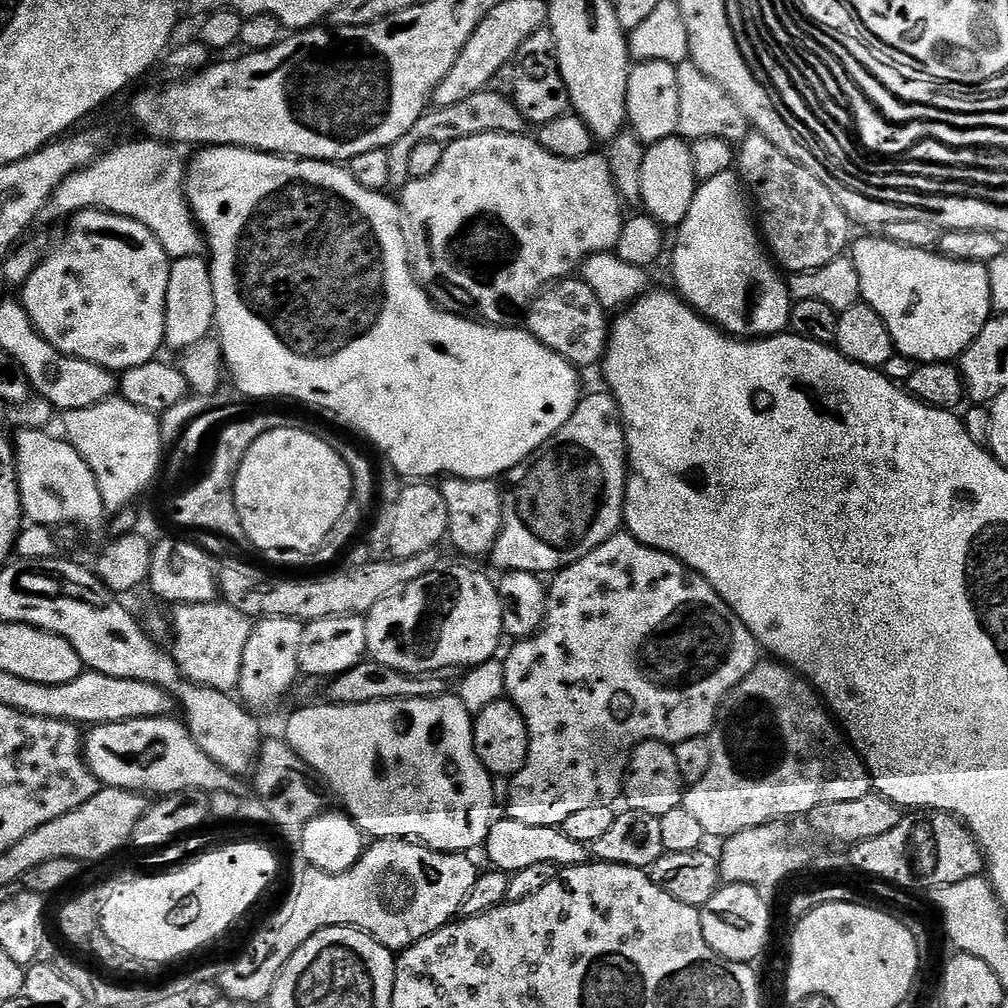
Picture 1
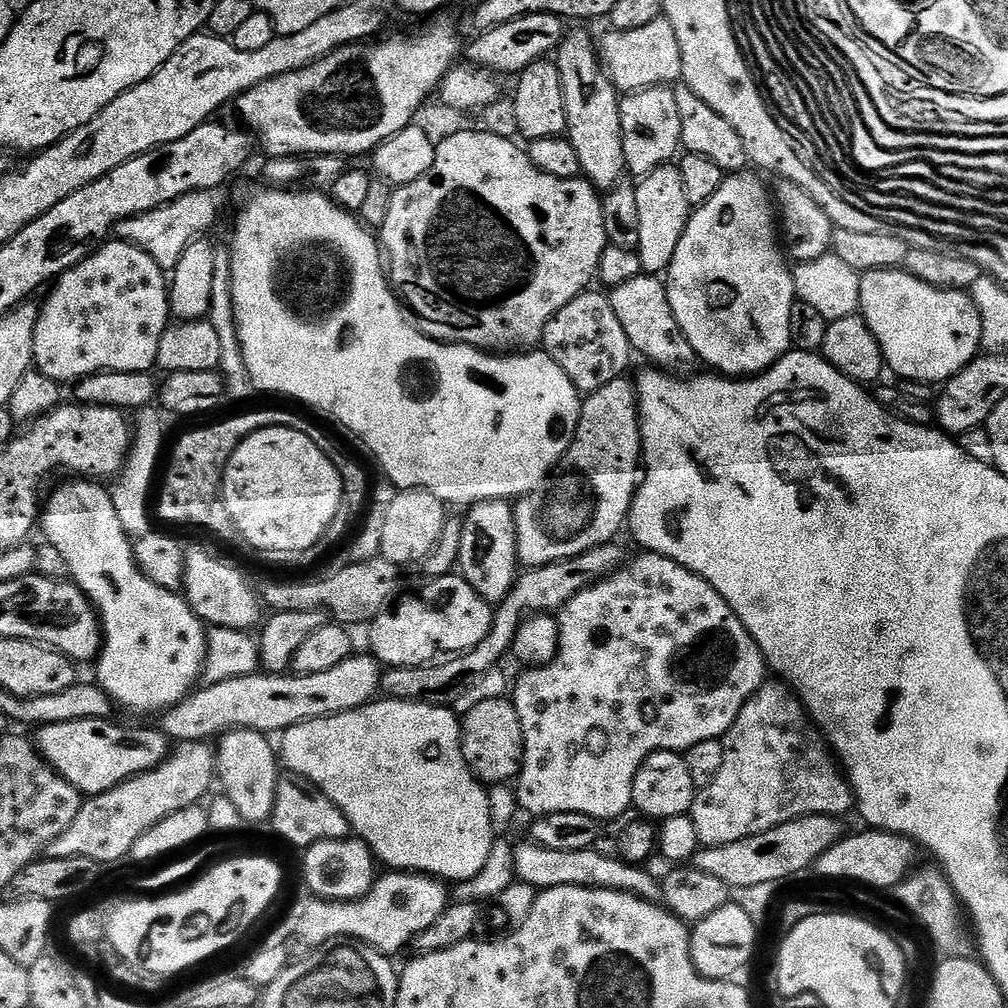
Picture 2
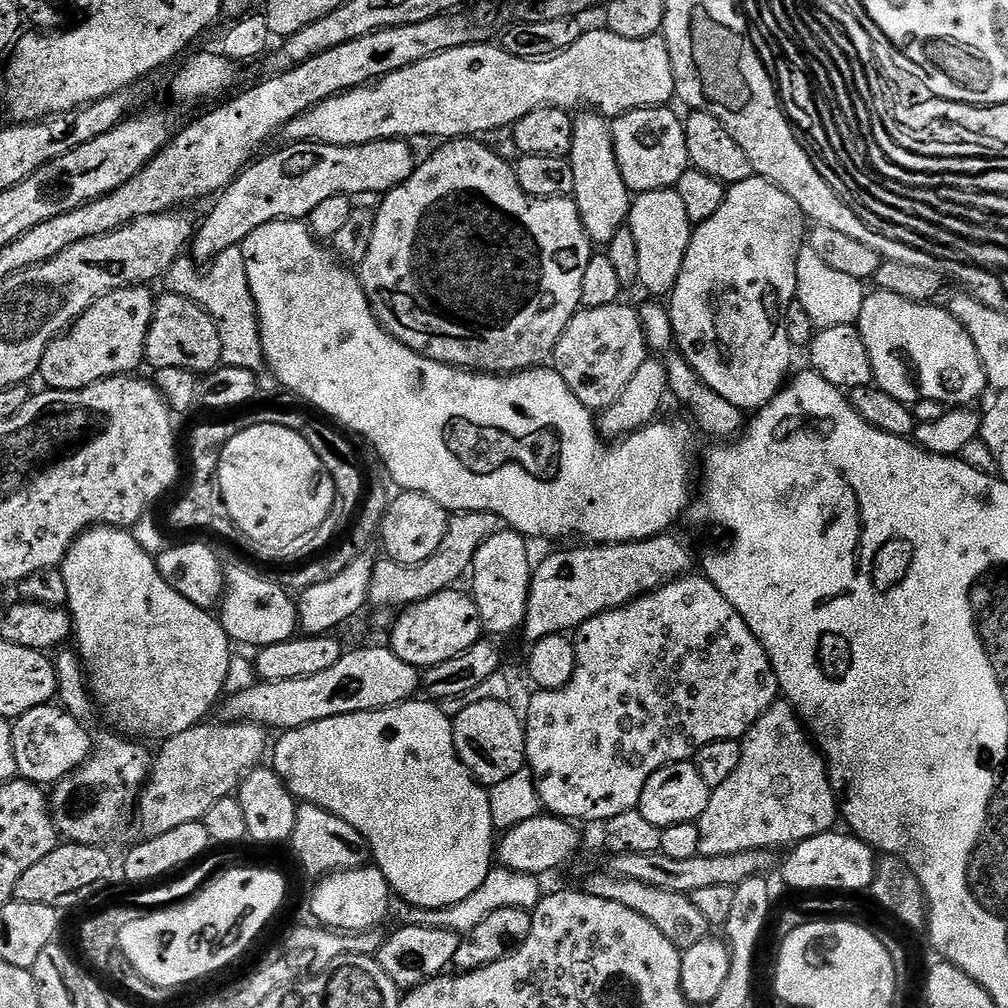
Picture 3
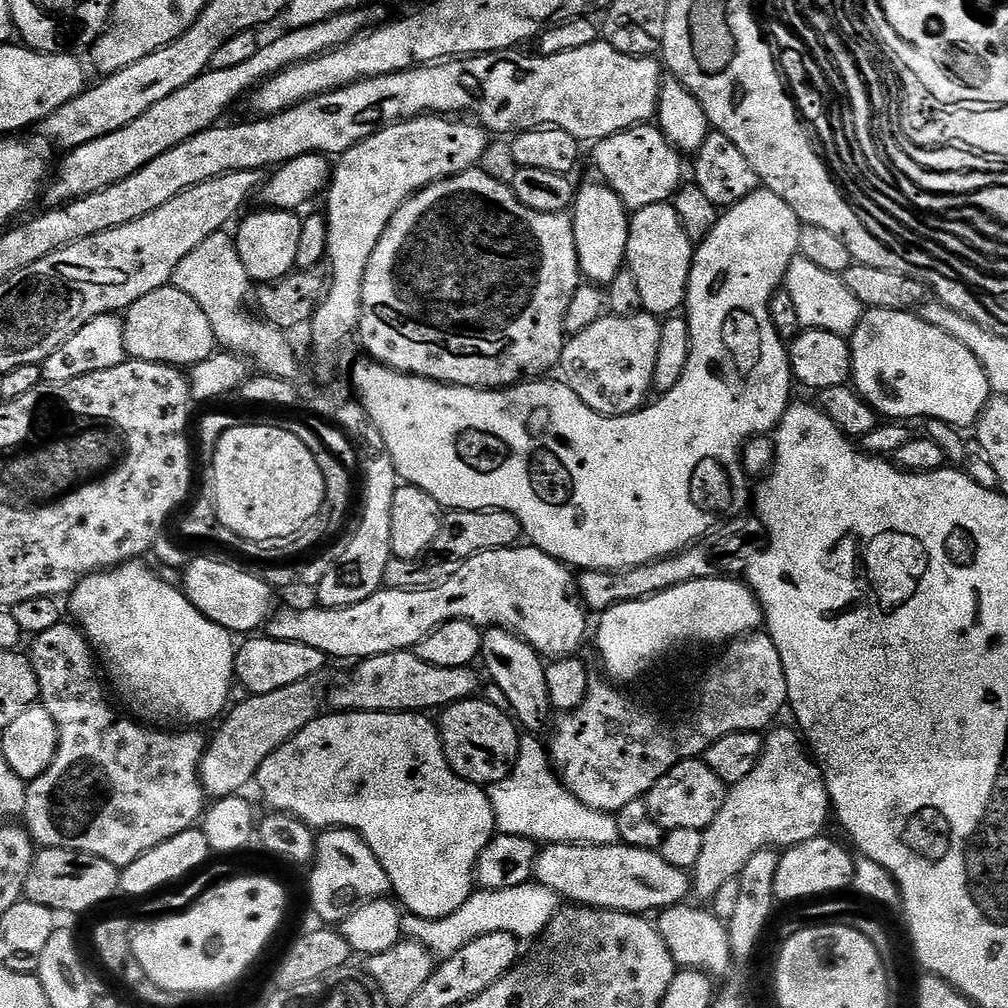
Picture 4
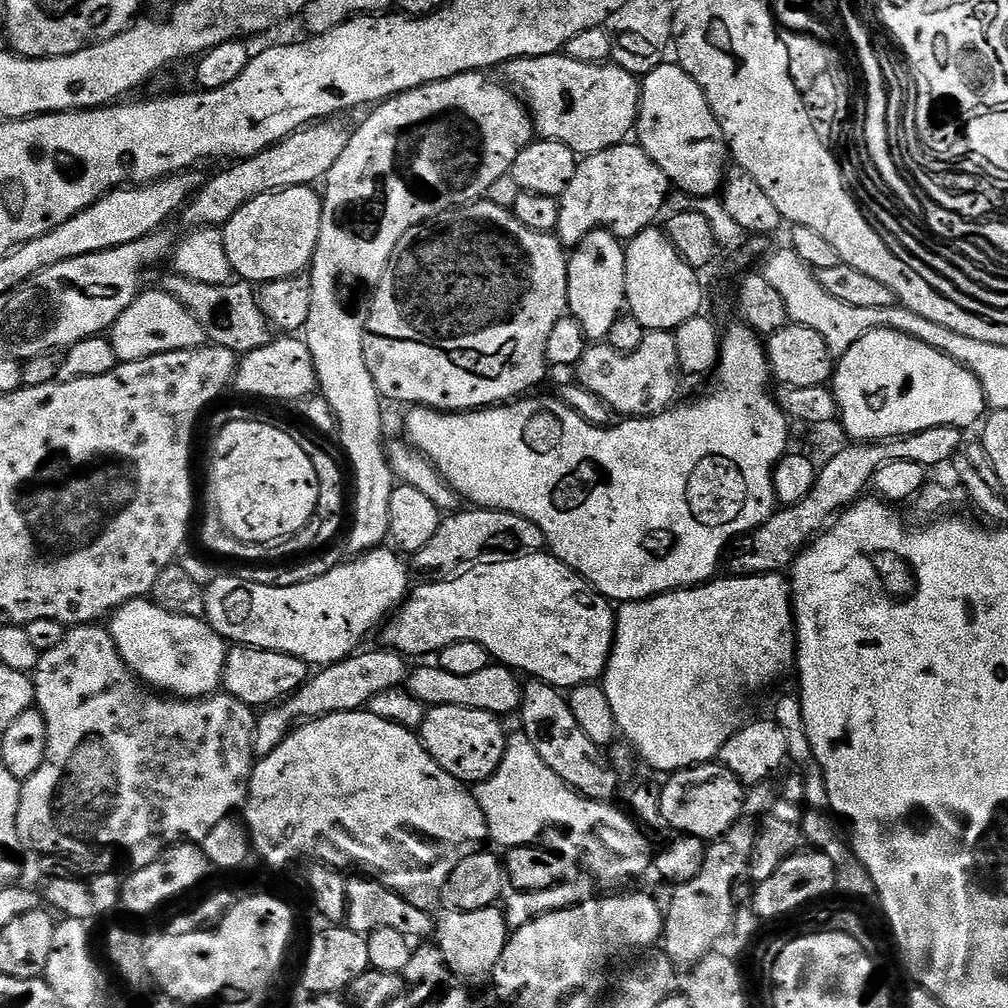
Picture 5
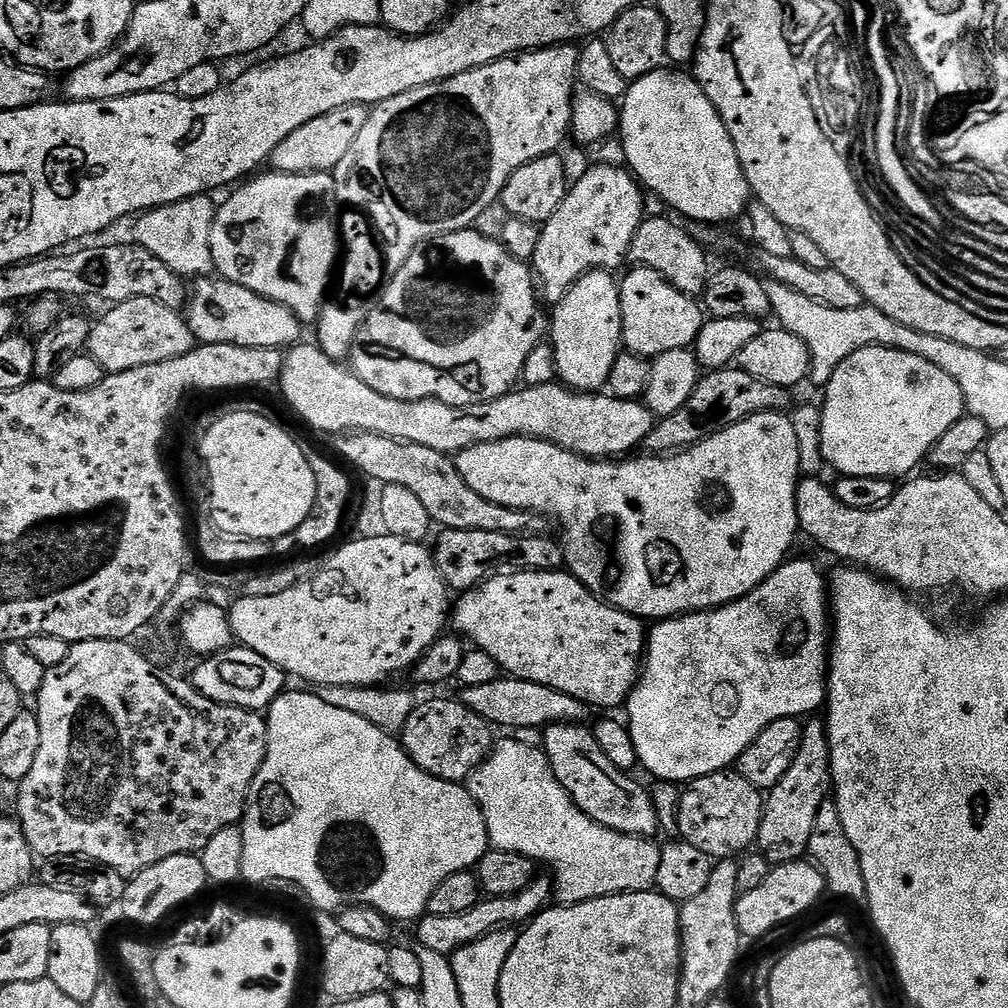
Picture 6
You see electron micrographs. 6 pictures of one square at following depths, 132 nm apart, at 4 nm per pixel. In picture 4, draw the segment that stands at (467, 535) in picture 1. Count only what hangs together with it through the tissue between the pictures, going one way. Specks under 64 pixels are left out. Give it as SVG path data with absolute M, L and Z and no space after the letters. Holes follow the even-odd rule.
M491 627L482 636L482 664L483 660L484 668L488 671L487 679L498 686L503 703L518 721L519 727L532 734L542 733L548 719L550 724L554 716L550 689L546 686L545 657L530 647L521 636L515 636L504 628Z

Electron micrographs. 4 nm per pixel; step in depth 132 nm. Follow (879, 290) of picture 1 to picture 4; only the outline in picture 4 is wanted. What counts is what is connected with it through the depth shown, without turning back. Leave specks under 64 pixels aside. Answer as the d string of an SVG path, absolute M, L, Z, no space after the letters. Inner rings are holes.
M870 308L850 337L852 380L860 397L892 422L938 419L960 430L975 425L990 399L986 370L946 330L930 326L915 311Z

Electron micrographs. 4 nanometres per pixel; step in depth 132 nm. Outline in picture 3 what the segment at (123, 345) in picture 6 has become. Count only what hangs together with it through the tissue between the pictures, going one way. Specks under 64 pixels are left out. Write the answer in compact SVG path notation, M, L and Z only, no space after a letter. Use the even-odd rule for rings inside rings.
M175 294L161 295L156 302L154 318L146 334L144 358L153 369L178 366L197 374L213 372L222 364L222 338L218 338L218 326L194 302Z

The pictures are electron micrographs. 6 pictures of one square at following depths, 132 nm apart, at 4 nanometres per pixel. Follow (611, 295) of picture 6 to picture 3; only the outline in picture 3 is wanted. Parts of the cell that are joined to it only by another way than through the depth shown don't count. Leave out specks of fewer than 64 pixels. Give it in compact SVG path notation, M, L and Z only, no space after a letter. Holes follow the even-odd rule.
M584 110L580 114L572 121L574 138L570 154L566 157L574 170L574 188L570 196L578 206L582 226L593 245L607 246L610 238L614 238L614 234L627 225L628 209L632 207L633 197L622 178L622 170L618 170L611 123L595 110Z

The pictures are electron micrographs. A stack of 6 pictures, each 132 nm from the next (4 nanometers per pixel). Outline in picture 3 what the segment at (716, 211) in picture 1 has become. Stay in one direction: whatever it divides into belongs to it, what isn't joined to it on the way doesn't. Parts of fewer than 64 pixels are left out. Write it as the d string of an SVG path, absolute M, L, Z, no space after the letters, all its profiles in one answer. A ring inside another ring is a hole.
M754 174L745 181L731 185L725 191L722 207L714 214L714 218L706 218L706 222L695 225L692 241L686 250L686 258L682 262L682 274L678 274L678 282L670 293L672 304L669 303L667 309L672 319L672 334L679 355L683 356L684 361L700 375L700 380L706 382L706 386L710 386L710 390L722 394L722 398L726 398L742 410L749 410L748 408L758 410L770 403L780 393L781 388L785 387L786 381L789 379L788 367L792 364L794 349L786 334L784 311L796 300L796 263L801 247L806 240L804 224L806 225L806 217L804 211L798 206L798 202L794 202L794 198L790 198L790 194L786 194L786 190L774 186L768 180L763 180L761 176Z

